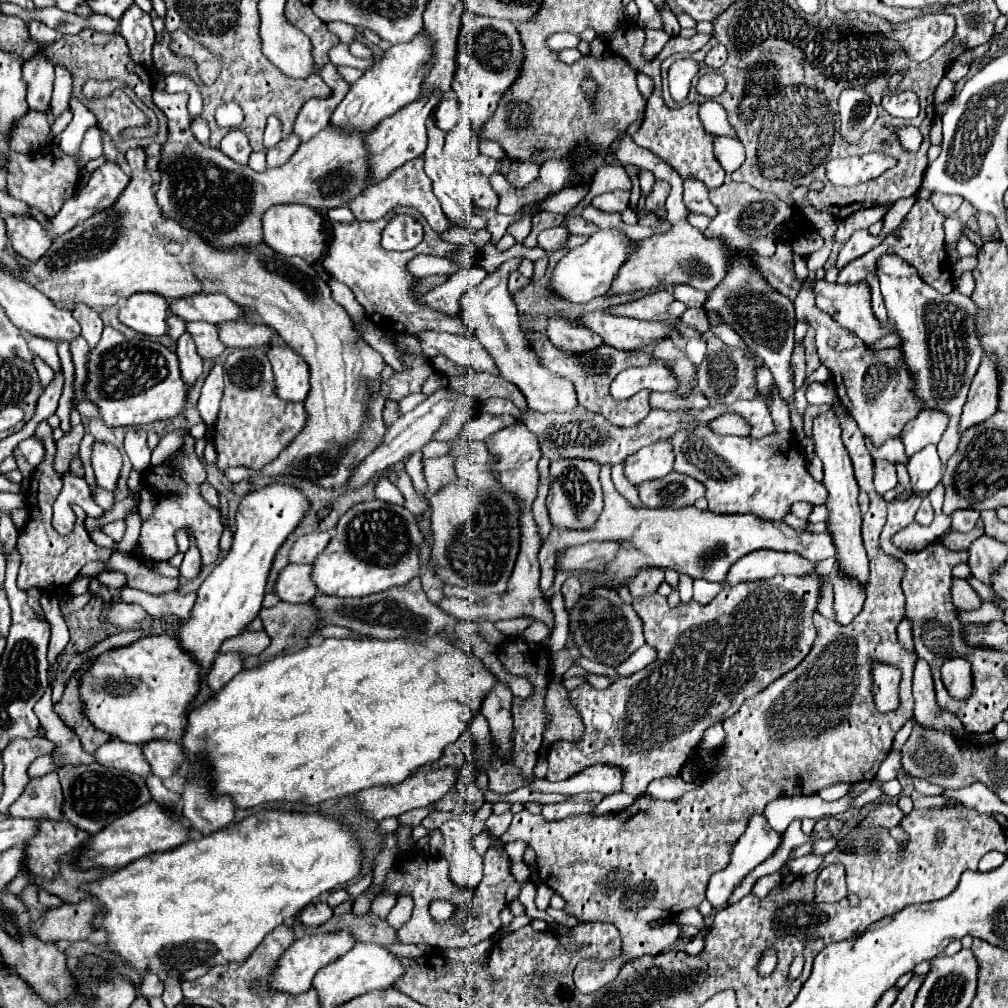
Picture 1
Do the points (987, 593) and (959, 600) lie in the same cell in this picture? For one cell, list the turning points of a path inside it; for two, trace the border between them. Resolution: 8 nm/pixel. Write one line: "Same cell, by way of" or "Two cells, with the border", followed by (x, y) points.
Two cells, with the border (967, 580), (967, 582), (971, 585), (971, 588), (973, 588), (973, 590), (979, 595), (979, 598), (981, 598), (981, 600), (983, 601)

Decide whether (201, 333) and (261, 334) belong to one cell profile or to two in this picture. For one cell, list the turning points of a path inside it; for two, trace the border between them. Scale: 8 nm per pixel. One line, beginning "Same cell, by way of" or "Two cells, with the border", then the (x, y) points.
Two cells, with the border (217, 325), (219, 340), (221, 340), (221, 342), (226, 346), (226, 349), (228, 351)

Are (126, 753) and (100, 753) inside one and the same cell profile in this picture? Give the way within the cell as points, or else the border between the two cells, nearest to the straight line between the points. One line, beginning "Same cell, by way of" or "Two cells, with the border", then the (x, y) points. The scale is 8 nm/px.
Same cell, by way of (113, 753)

